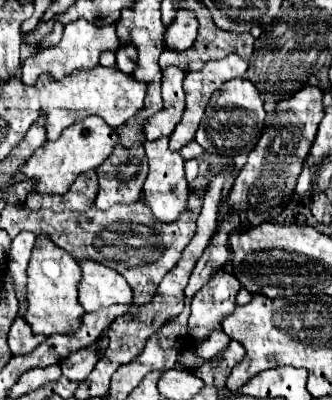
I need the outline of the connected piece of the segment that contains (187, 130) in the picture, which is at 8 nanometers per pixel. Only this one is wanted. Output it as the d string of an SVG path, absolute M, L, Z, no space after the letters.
M224 57L222 61L208 61L204 65L202 71L196 71L196 73L186 73L184 77L184 91L186 91L186 111L184 111L184 117L182 121L176 125L174 133L170 135L170 149L172 151L180 151L184 145L188 145L192 139L194 139L194 133L204 117L204 109L212 97L212 93L216 89L220 89L222 83L230 81L230 79L236 79L236 77L244 77L248 69L248 61L242 59L242 57Z

